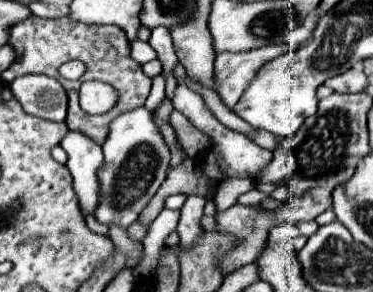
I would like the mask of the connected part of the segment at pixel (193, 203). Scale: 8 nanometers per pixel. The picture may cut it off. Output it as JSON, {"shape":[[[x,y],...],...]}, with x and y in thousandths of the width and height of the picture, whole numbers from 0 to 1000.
{"shape":[[[507,668],[483,719],[483,750],[472,781],[483,812],[480,839],[515,846],[536,798],[544,798],[536,771],[544,740],[552,682],[531,668]]]}

